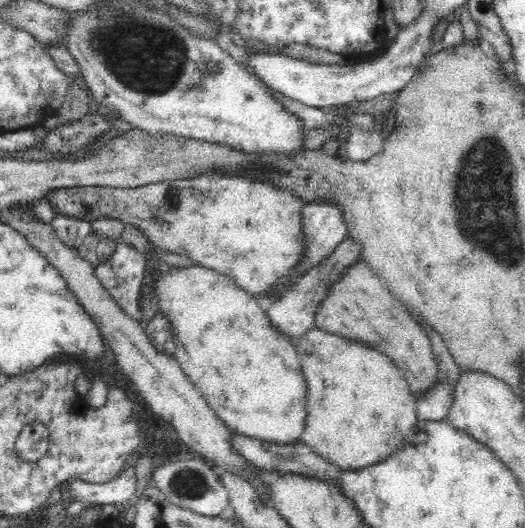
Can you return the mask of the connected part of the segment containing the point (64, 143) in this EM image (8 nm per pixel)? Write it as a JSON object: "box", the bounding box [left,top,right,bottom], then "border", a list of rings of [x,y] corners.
{"box":[44,111,111,154],"border":[[[102,111],[96,116],[87,115],[80,122],[64,124],[48,131],[44,138],[44,147],[50,152],[68,154],[78,152],[91,141],[101,136],[111,136],[109,132],[109,116]]]}

